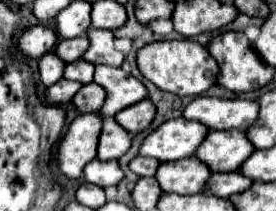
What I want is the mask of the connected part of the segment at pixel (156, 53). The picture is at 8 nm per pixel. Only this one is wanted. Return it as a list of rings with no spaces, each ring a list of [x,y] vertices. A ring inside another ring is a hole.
[[[178,39],[178,41],[154,41],[144,45],[136,55],[138,67],[146,79],[150,79],[162,91],[180,95],[180,97],[196,97],[206,93],[218,81],[218,63],[198,41]]]

